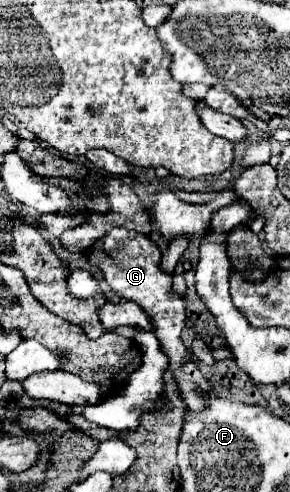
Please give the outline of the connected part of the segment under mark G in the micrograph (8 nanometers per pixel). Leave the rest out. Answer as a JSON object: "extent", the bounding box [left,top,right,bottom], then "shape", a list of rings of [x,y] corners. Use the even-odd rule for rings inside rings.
{"extent":[86,227,210,395],"shape":[[[116,227],[106,237],[102,237],[92,245],[92,251],[86,253],[86,261],[106,275],[110,289],[118,297],[134,301],[146,313],[152,313],[154,335],[160,339],[164,353],[170,357],[170,371],[174,373],[178,391],[194,391],[198,395],[208,395],[210,381],[204,379],[198,365],[188,359],[188,351],[180,339],[180,333],[186,327],[186,297],[174,293],[172,289],[174,275],[168,275],[160,269],[162,263],[160,249],[146,235],[124,227]]]}

